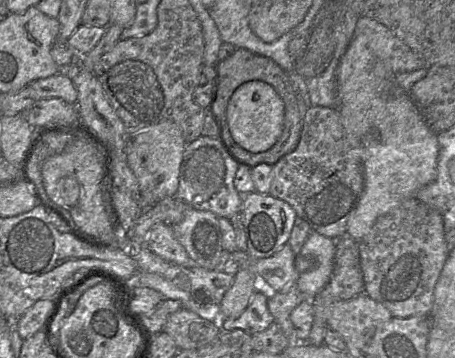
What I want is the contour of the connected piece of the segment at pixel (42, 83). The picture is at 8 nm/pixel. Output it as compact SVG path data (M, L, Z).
M57 73L47 78L37 79L29 85L31 96L36 101L57 97L75 104L78 99L78 92L73 80L64 73Z

